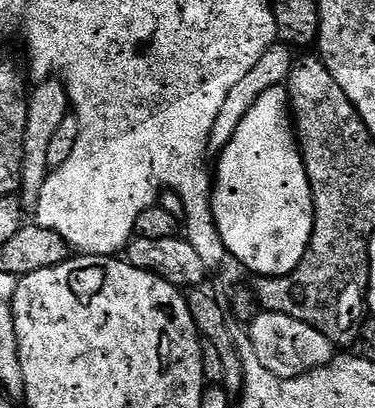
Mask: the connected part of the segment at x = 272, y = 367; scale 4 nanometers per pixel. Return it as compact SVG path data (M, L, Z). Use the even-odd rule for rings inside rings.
M260 312L247 332L258 360L262 360L262 368L279 378L300 378L320 366L329 365L334 357L334 343L322 336L318 328L285 314Z

